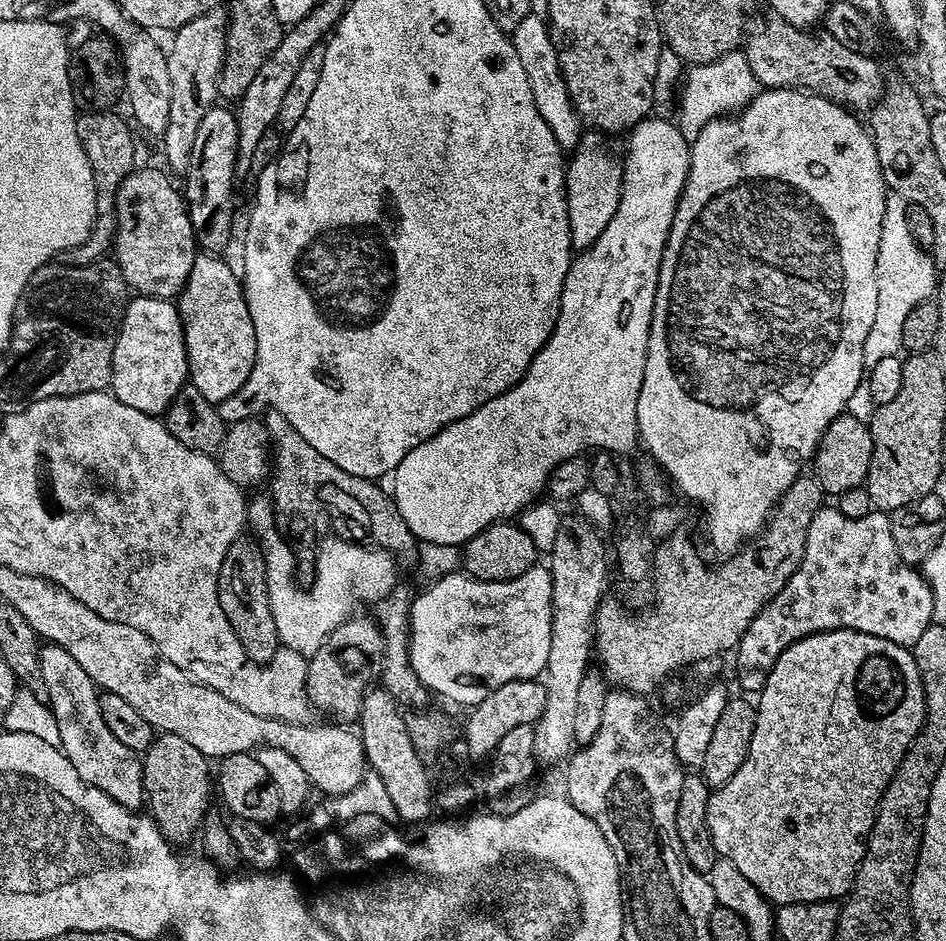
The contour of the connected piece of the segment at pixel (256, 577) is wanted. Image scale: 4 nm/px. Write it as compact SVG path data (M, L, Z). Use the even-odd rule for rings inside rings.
M241 534L230 550L226 550L226 558L222 558L222 570L218 570L218 606L222 606L226 622L230 622L238 642L242 642L242 650L246 650L256 664L267 664L282 647L278 626L274 626L274 614L270 610L262 550L251 535Z

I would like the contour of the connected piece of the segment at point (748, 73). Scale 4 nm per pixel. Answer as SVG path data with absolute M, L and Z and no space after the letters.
M729 50L717 56L714 62L691 65L685 73L678 96L680 116L676 118L677 128L691 144L711 121L744 108L757 91L756 79L743 51Z

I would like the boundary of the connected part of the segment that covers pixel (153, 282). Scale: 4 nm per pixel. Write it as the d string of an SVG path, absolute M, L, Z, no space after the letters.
M137 167L120 183L114 209L114 259L122 278L133 293L153 296L159 300L172 300L179 297L186 278L190 278L190 266L194 266L196 261L198 245L181 189L177 185L175 188L168 181L169 173L164 172L156 168Z

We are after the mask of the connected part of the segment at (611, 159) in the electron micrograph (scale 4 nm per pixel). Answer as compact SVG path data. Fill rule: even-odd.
M585 131L581 135L580 143L567 157L564 189L573 249L586 250L594 242L598 242L598 234L606 230L610 218L614 218L614 210L618 210L624 181L624 157L621 149L618 150L612 145L612 140L613 137L607 132Z

